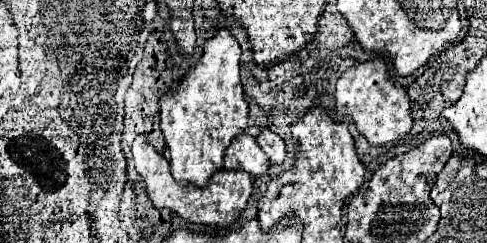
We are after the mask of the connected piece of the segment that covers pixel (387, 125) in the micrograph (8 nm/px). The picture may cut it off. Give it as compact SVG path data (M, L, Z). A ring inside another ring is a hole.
M381 58L367 60L361 64L353 64L339 80L335 90L335 112L339 116L353 118L357 130L367 138L371 146L383 146L395 140L401 140L411 130L411 114L409 114L409 98L403 86L397 86L389 74L387 66Z

